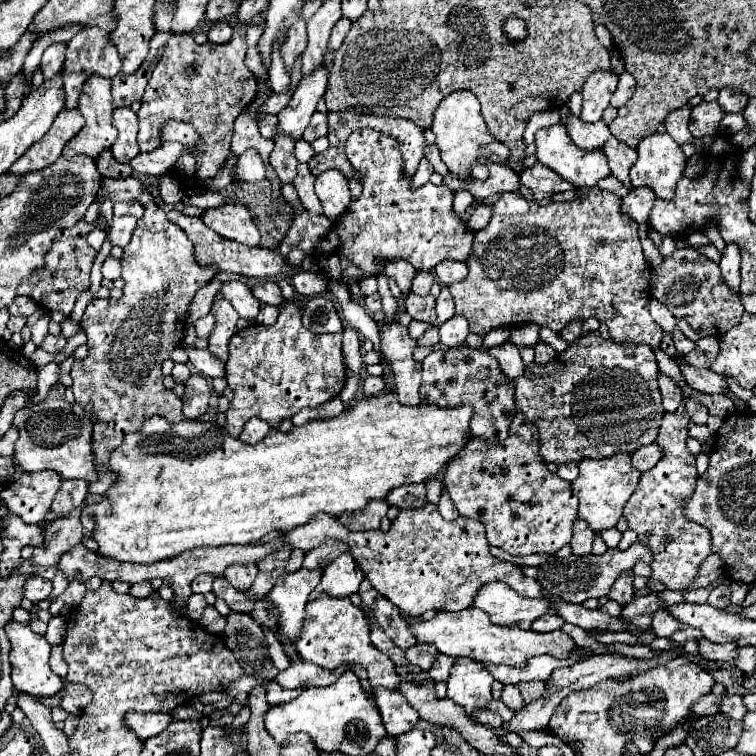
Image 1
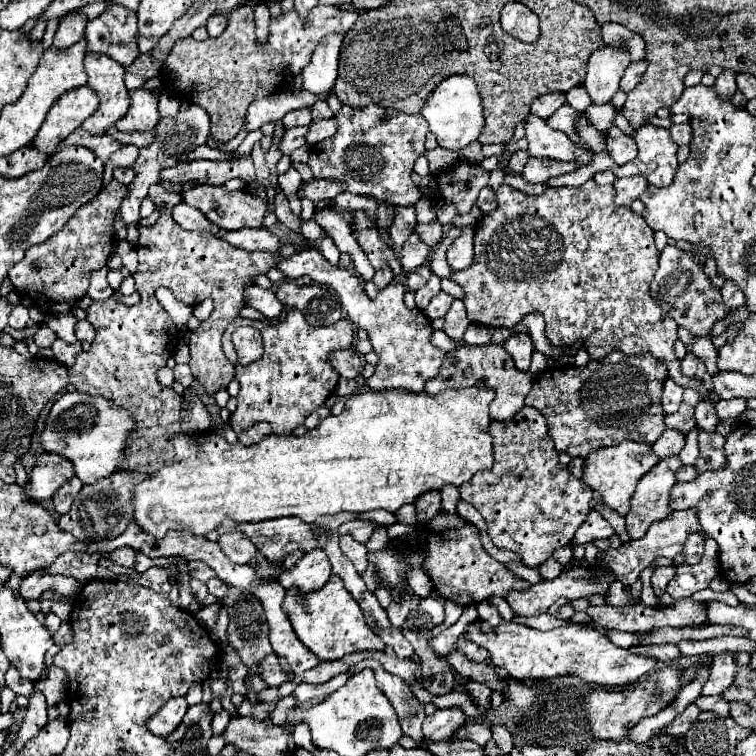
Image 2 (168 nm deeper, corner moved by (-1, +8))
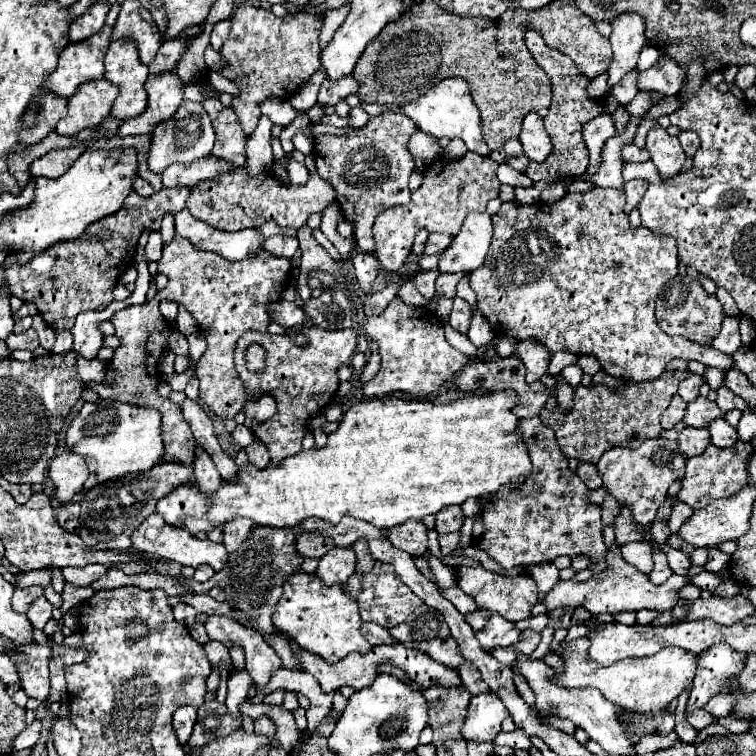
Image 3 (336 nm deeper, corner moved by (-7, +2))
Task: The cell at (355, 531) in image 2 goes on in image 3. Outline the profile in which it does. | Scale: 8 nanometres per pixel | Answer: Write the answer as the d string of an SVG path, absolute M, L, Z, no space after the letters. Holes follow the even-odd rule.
M406 521L400 527L390 527L388 541L410 555L422 555L428 549L426 525L422 521Z

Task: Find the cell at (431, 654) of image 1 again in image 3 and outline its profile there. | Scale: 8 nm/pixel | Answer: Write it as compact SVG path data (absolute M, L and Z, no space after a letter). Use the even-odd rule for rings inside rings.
M364 623L362 633L366 635L366 639L372 645L398 645L398 641L392 641L392 635L388 633L388 629L384 629L376 623Z

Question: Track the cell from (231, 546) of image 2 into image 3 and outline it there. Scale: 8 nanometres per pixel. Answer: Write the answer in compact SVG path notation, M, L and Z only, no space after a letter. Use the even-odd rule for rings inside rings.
M244 517L234 519L232 523L224 525L224 547L228 553L236 551L242 545L242 541L246 541L250 537L252 525L254 523L250 519L244 519Z

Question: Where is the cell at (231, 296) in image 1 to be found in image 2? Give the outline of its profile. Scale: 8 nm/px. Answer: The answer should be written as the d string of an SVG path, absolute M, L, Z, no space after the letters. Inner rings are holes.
M252 285L246 289L246 303L254 309L258 309L266 319L274 319L282 313L284 305L278 301L274 291L266 291L258 285Z

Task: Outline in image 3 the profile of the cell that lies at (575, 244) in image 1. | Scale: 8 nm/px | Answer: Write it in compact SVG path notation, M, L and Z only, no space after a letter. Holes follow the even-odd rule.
M596 187L596 189L592 189L588 193L566 193L556 203L542 203L542 201L532 203L532 205L520 205L516 201L502 203L500 211L492 217L494 237L492 237L486 261L476 273L470 273L470 287L476 293L478 309L482 311L482 315L492 325L492 331L496 335L510 335L510 337L514 337L518 341L532 337L532 339L544 343L544 347L548 349L550 355L554 355L556 351L568 351L568 353L574 353L574 355L584 355L584 353L594 355L594 357L598 357L600 367L602 367L604 373L608 373L612 377L624 377L628 381L652 381L652 379L656 379L658 375L662 375L666 371L668 361L672 361L674 357L696 359L700 363L706 363L706 365L718 367L718 369L732 367L734 365L732 357L716 351L712 345L700 345L700 343L694 343L694 341L690 341L686 337L680 337L680 335L672 337L672 335L666 335L660 329L660 325L654 319L654 301L656 301L656 295L658 295L660 287L666 281L670 281L672 277L676 277L676 273L678 273L676 243L668 235L658 235L658 233L650 231L648 227L632 227L630 221L628 221L628 215L622 211L622 207L624 207L624 193L620 189L602 189L602 187Z

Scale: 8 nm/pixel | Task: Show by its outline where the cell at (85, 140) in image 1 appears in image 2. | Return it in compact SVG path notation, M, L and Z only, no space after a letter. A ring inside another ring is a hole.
M88 53L84 59L88 71L88 85L98 91L100 107L88 117L82 127L94 135L104 135L104 131L122 119L130 107L130 95L124 85L124 67L106 53Z

